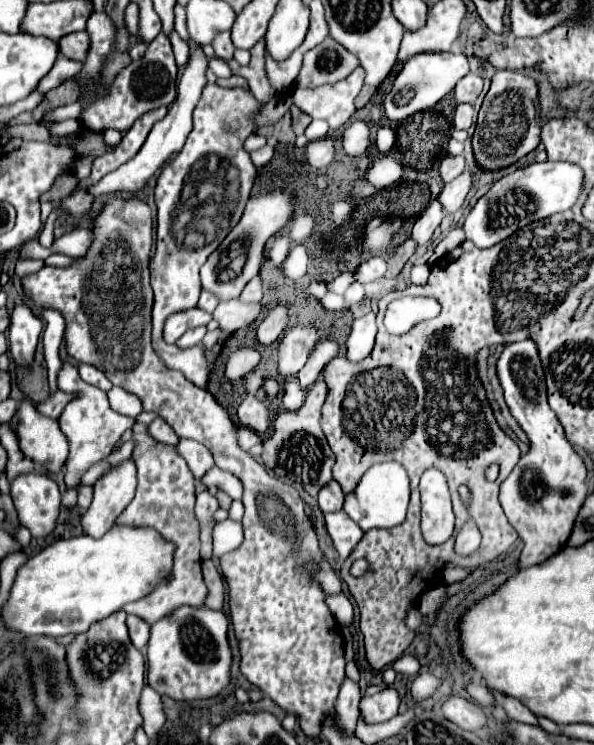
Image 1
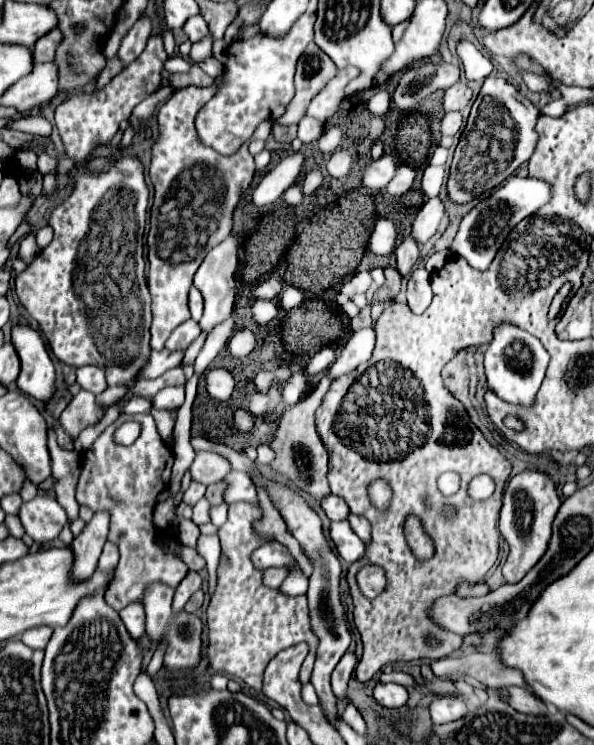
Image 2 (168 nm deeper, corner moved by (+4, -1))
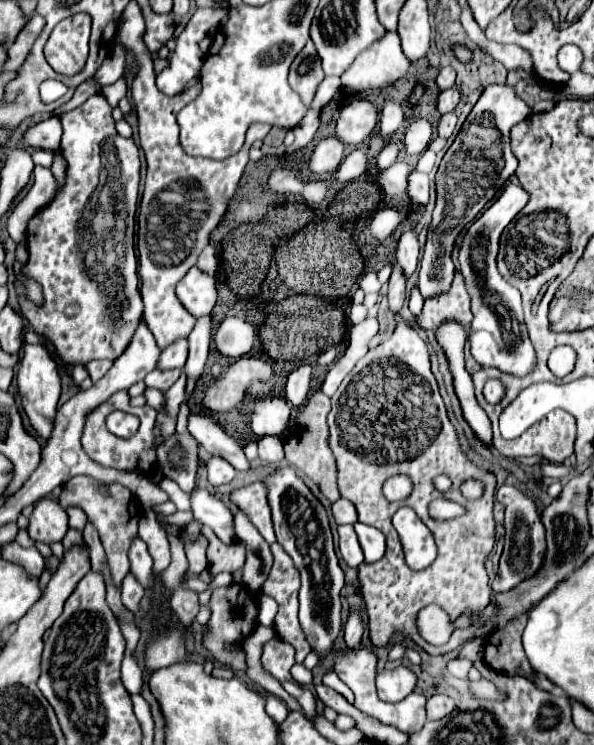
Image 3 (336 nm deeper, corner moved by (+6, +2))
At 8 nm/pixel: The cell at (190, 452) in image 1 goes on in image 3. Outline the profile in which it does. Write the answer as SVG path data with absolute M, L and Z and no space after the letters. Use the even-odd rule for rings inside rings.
M212 456L206 462L206 470L208 470L208 482L212 486L228 484L236 476L236 470L224 458L218 458L218 456Z

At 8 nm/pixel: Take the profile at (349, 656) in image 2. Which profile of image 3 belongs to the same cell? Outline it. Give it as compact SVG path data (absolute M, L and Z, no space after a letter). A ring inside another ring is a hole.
M350 614L348 616L348 622L344 624L344 642L346 646L352 650L354 646L360 644L362 640L362 634L364 634L364 628L362 628L362 620L358 614Z

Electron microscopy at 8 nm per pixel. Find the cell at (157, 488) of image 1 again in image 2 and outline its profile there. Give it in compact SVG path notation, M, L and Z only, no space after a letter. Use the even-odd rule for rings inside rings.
M122 413L110 427L104 429L104 433L92 443L92 447L82 457L76 499L80 505L90 507L94 513L98 511L110 513L108 541L114 543L120 551L120 561L114 571L114 581L110 581L104 595L108 605L116 611L120 611L132 601L142 601L148 583L162 581L176 589L188 573L188 567L176 555L162 551L156 539L158 529L152 523L156 497L158 493L168 489L172 463L174 463L174 453L158 435L156 423L148 413L140 413L140 415ZM130 419L142 425L140 437L130 447L116 445L112 439L114 431L124 421Z

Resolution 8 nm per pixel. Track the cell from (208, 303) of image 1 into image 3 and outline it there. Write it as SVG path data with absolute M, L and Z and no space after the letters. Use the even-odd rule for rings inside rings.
M190 268L188 274L180 280L176 294L184 304L184 308L196 318L212 312L216 304L214 280L208 278L206 274L200 274L200 270L194 270L194 268Z

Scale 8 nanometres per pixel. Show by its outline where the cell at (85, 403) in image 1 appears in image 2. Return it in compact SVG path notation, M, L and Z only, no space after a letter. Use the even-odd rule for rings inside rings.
M80 391L70 405L66 407L66 411L60 415L60 423L66 429L66 433L76 439L80 435L82 429L98 423L102 419L102 411L96 407L94 403L94 395L88 391Z

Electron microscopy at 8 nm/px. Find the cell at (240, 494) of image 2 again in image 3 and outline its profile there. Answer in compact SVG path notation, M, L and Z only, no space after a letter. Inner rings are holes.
M254 482L254 484L248 484L248 486L236 488L236 490L232 490L230 500L232 500L232 504L236 504L250 518L250 522L258 528L258 532L264 536L264 540L268 544L276 542L264 484Z

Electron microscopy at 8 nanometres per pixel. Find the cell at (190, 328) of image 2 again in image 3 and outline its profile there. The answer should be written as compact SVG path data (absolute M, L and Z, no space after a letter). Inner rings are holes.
M178 338L174 344L170 344L166 350L160 354L160 370L170 370L170 368L182 368L188 358L188 338Z

